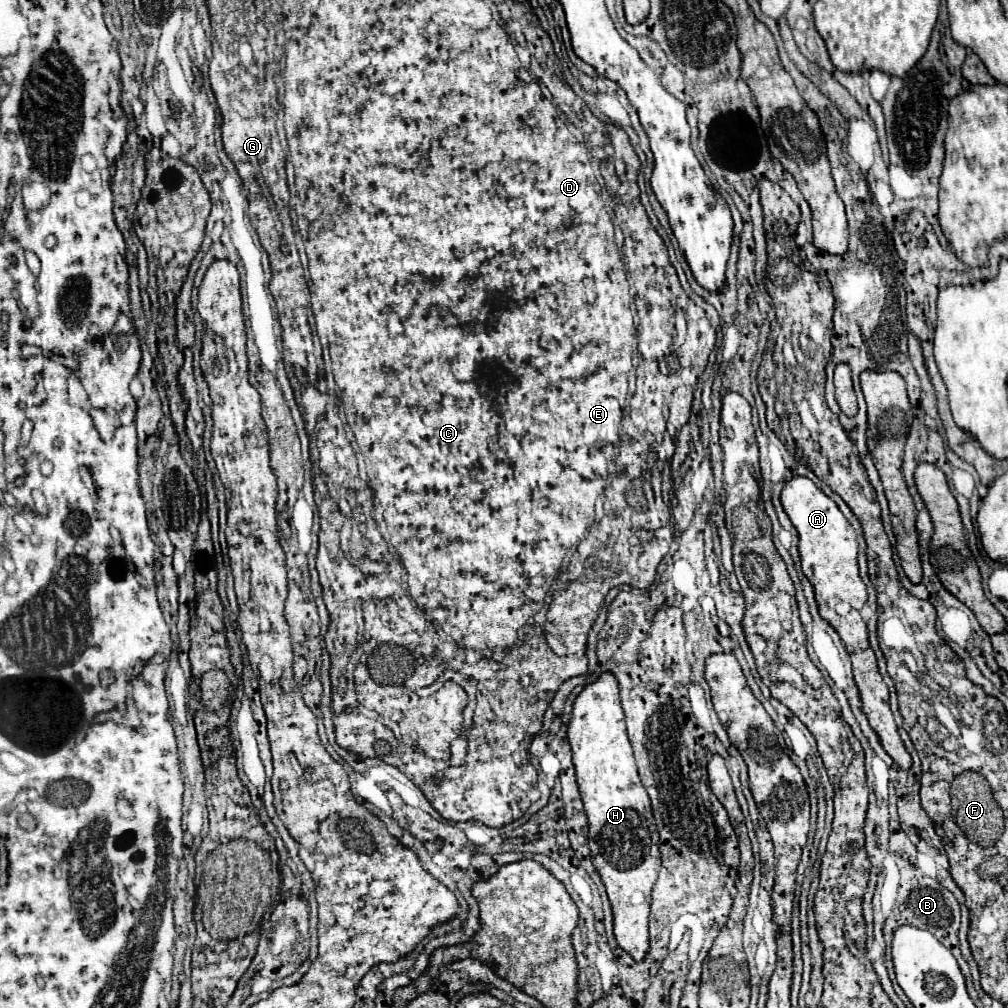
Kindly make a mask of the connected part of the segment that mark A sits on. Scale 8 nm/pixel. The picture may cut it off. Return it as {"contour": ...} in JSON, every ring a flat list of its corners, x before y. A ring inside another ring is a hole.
{"contour":[[793,477,791,481,785,483,781,491,781,505,799,533,801,567,803,567,803,575,809,579,809,583,815,589,819,615,837,631,851,657,853,679,859,689,863,713,867,715,871,729,877,733,883,749,893,757,893,761,901,769,909,769,911,755,907,753,899,737,897,725,893,721,893,713,889,709,889,689,877,671,877,659,867,641,867,627,859,615,861,607,867,601,867,587,861,581,857,571,855,531,839,511,839,507,807,477]]}

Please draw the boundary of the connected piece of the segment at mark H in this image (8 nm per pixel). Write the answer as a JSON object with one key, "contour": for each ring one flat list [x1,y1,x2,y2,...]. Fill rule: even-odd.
{"contour":[[603,673,579,693,573,703,567,739,573,751,581,801,589,819,591,861,601,875,615,915,615,939,623,951,635,961,641,961,649,949,647,917,651,889,661,869,659,835,649,795,637,775,625,731,625,715,619,705,619,687,611,673]]}

